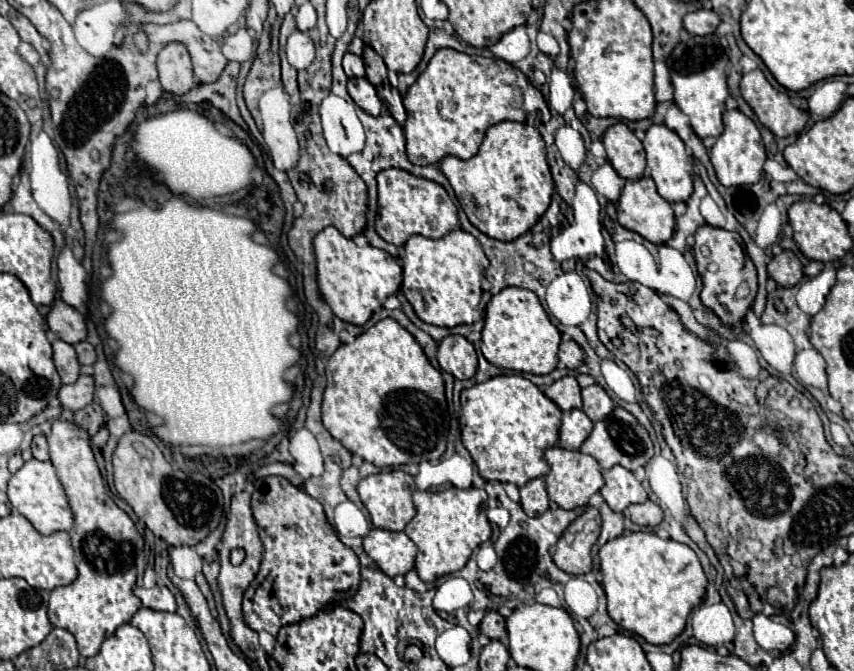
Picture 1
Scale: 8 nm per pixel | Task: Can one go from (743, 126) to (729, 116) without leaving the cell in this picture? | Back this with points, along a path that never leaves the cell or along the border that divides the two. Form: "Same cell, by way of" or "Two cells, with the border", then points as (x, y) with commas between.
Same cell, by way of (736, 123)

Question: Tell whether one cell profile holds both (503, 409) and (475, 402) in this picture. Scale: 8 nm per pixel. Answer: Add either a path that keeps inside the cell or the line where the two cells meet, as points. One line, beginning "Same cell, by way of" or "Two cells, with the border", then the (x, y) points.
Same cell, by way of (482, 410)

